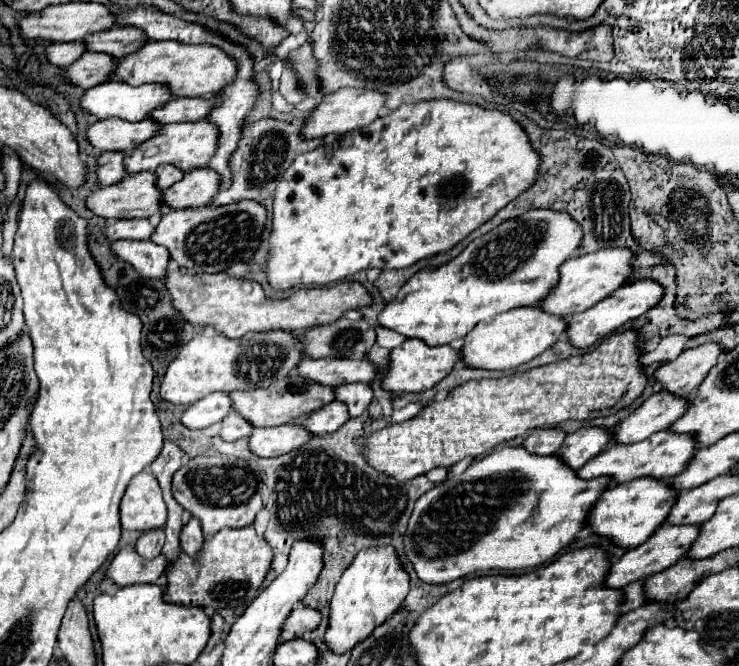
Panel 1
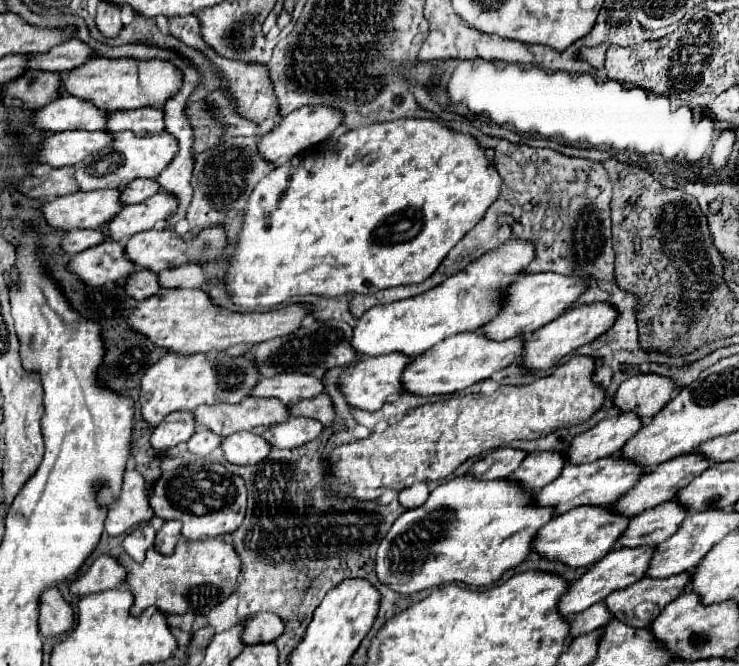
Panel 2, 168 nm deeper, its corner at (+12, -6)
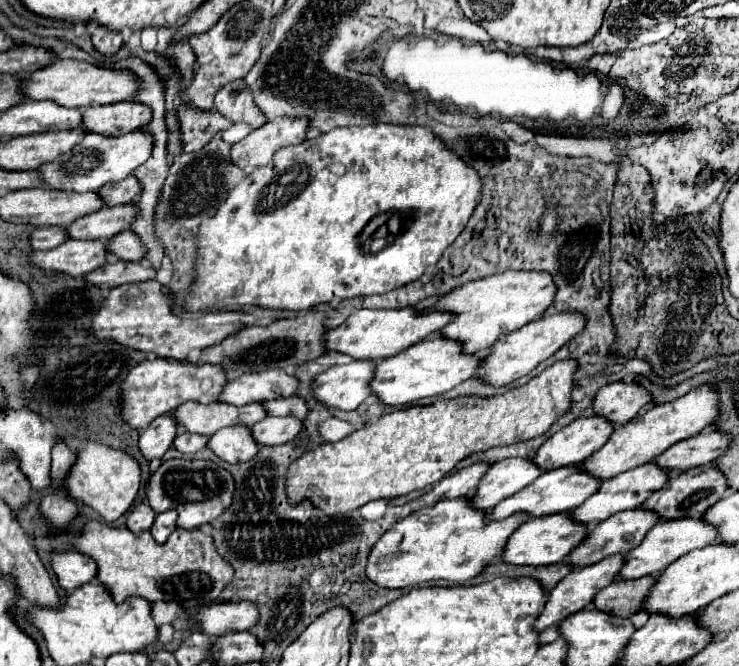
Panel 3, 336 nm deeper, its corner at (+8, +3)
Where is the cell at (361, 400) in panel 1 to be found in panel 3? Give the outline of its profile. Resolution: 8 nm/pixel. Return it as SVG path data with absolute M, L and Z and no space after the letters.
M300 396L268 400L268 402L264 402L264 406L270 416L296 416L300 420L304 420L308 416L308 406Z

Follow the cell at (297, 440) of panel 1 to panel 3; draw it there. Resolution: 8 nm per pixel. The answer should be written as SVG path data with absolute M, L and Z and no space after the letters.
M244 426L222 428L220 432L216 432L210 438L208 446L216 452L216 456L220 456L222 460L226 460L230 464L248 462L260 450L260 446L256 442L252 442L250 428L244 428Z

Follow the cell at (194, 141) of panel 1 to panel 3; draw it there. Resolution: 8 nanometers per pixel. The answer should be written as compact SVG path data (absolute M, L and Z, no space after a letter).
M134 130L124 136L96 136L88 134L72 152L58 156L56 160L42 164L38 172L44 178L46 188L56 190L72 190L72 192L90 192L98 190L108 182L118 182L130 176L138 166L142 166L148 156L152 154L154 140L152 134L146 130Z

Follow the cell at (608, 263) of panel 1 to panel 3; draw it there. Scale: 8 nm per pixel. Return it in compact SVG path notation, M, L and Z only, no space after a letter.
M506 270L502 274L492 274L460 288L454 288L434 306L436 310L454 312L456 318L442 332L446 338L460 340L464 352L478 354L488 350L502 334L516 332L524 324L538 320L554 304L556 284L548 272L514 272Z

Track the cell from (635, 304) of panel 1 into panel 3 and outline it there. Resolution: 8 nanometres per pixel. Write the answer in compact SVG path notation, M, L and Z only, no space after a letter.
M556 312L550 316L542 316L534 322L528 322L518 332L500 336L500 340L492 346L490 354L482 364L482 378L494 386L504 386L530 374L540 362L548 360L548 356L554 356L556 350L560 350L566 342L570 342L576 334L580 334L584 324L586 318L580 316L578 312Z

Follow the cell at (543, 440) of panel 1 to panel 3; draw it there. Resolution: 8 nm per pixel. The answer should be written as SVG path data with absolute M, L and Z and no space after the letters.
M474 462L466 468L456 470L454 474L440 480L432 490L428 490L418 502L410 504L410 510L418 510L422 506L434 504L440 498L458 498L458 496L472 496L480 484L480 480L486 476L490 462Z

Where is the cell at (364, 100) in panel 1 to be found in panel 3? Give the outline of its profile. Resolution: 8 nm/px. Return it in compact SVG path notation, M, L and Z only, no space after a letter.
M284 116L270 120L234 144L232 162L236 162L240 168L264 166L280 148L304 142L308 130L310 126L306 116Z

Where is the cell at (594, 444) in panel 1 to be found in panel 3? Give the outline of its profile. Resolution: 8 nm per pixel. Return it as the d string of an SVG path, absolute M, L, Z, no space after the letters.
M504 458L488 470L472 496L472 502L476 508L492 510L500 500L520 492L542 474L544 470L536 468L532 458Z

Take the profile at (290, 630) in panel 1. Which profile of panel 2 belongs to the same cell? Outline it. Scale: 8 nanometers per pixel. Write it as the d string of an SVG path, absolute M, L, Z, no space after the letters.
M254 613L242 621L242 643L256 645L256 643L270 643L284 631L284 621L280 621L274 613Z

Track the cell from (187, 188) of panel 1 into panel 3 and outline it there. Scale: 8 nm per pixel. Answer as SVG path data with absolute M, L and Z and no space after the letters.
M120 204L120 206L104 206L76 222L72 222L66 230L70 238L84 240L112 240L112 236L128 230L138 218L140 210L136 204Z

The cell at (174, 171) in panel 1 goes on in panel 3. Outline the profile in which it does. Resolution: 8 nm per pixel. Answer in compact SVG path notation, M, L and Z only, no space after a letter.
M128 176L116 184L104 184L104 188L98 190L98 194L104 198L106 206L136 202L136 200L140 200L140 192L142 192L142 184L136 176Z

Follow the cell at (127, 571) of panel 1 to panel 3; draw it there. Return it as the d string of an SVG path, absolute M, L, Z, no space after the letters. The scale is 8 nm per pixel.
M66 552L54 554L50 560L58 576L58 584L66 592L74 592L82 584L96 580L96 562L90 556L84 556L80 552Z

